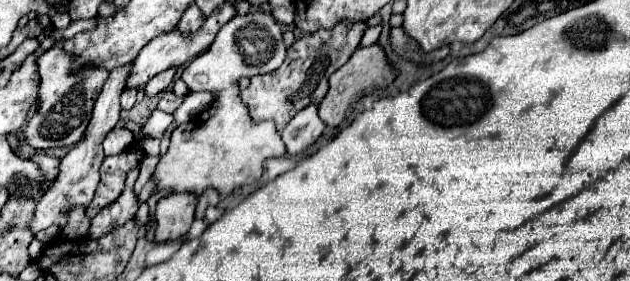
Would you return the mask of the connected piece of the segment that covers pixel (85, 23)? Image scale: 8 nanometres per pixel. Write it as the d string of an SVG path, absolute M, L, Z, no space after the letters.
M96 17L89 20L76 20L72 21L70 25L62 31L54 29L50 37L57 41L57 39L70 39L79 32L92 30L96 27Z

